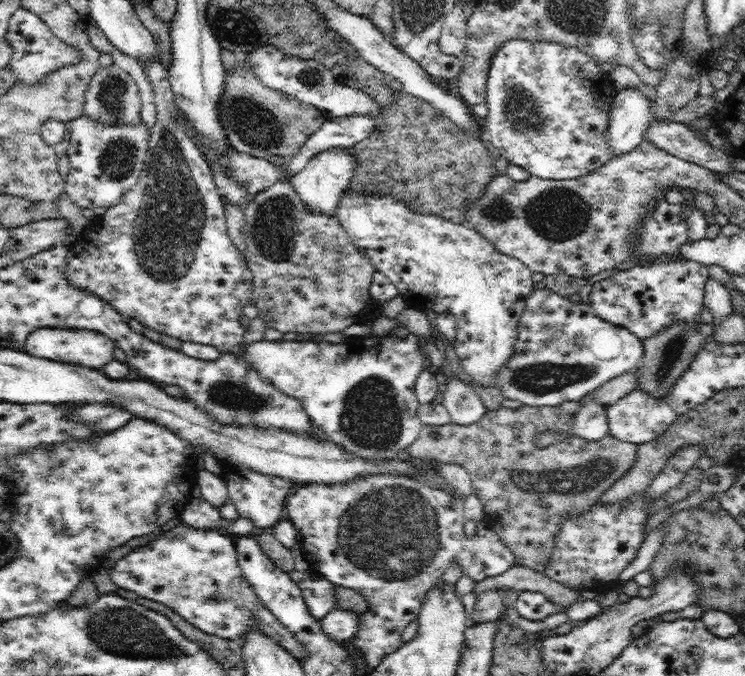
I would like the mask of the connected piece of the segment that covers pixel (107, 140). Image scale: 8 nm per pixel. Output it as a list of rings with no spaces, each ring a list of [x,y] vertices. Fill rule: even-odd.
[[[85,114],[66,122],[66,126],[72,136],[67,152],[70,159],[70,173],[65,177],[65,193],[74,204],[82,208],[110,208],[119,204],[124,194],[137,184],[142,173],[151,131],[146,129],[142,120],[138,125],[102,125],[88,119]]]

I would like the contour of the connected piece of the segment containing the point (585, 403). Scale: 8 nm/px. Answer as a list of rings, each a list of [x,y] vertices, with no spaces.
[[[588,395],[583,396],[580,402],[580,410],[573,415],[574,422],[571,434],[581,439],[599,441],[609,434],[608,417],[606,407],[597,404]]]

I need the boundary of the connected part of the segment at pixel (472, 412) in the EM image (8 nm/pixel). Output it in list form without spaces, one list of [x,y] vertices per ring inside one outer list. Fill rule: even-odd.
[[[453,375],[442,387],[440,401],[449,412],[451,422],[471,425],[487,414],[487,408],[472,386]]]

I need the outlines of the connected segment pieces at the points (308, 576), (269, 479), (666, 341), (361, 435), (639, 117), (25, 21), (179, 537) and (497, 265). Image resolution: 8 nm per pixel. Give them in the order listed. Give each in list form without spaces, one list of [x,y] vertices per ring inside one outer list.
[[[308,570],[298,583],[308,611],[317,619],[324,619],[337,609],[335,584],[320,573]]]
[[[222,462],[222,474],[229,492],[229,500],[235,504],[240,518],[250,518],[255,531],[274,527],[282,518],[286,498],[297,487],[294,481],[272,474],[258,473],[230,462]]]
[[[680,321],[659,330],[654,336],[645,338],[642,342],[644,356],[642,356],[638,368],[635,369],[636,375],[638,375],[638,389],[642,392],[643,397],[664,402],[675,382],[690,366],[692,356],[704,346],[706,338],[711,336],[716,328],[713,323],[707,324],[701,321],[686,323],[686,321]]]
[[[369,334],[365,337],[346,338],[339,344],[264,339],[252,344],[242,344],[243,351],[236,355],[252,365],[264,381],[301,402],[314,428],[325,438],[343,446],[346,452],[366,460],[392,460],[405,455],[405,449],[418,438],[423,426],[416,415],[419,401],[415,395],[418,374],[428,366],[421,344],[421,339],[414,334],[403,339],[390,334]]]
[[[626,87],[616,92],[609,112],[608,147],[614,157],[636,151],[643,142],[654,119],[650,113],[652,100],[636,88]]]
[[[22,6],[15,10],[10,17],[6,36],[13,50],[9,60],[9,69],[26,86],[36,84],[46,74],[66,66],[66,64],[80,62],[80,58],[82,58],[80,49],[76,49],[76,47],[63,43],[56,38],[56,35],[50,32],[48,25],[37,14]]]
[[[177,521],[173,528],[163,533],[160,538],[148,542],[144,546],[136,547],[126,556],[115,562],[110,570],[110,578],[120,588],[136,592],[138,596],[149,598],[168,606],[180,614],[189,624],[200,631],[234,640],[246,637],[258,627],[264,635],[280,644],[286,651],[300,660],[304,656],[304,647],[296,641],[296,637],[288,631],[264,607],[252,585],[245,581],[242,569],[237,563],[237,550],[234,538],[220,534],[216,529],[199,529]]]
[[[346,190],[337,209],[337,218],[356,248],[372,260],[377,271],[383,272],[396,285],[406,307],[421,311],[431,309],[437,313],[450,312],[455,316],[458,329],[453,345],[459,363],[475,384],[494,386],[496,372],[514,352],[518,320],[524,312],[528,296],[534,290],[531,270],[520,260],[502,254],[469,222],[454,223],[438,215],[415,213],[402,200],[388,194],[359,194]]]

